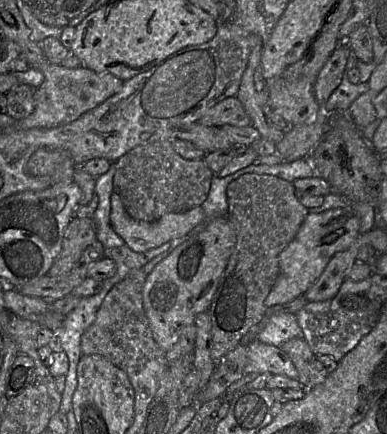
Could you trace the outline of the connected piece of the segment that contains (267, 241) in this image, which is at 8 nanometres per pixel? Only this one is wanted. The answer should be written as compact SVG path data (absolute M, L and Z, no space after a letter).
M249 173L227 187L227 219L236 233L236 244L208 309L211 320L211 358L219 364L241 340L248 338L266 318L265 299L279 274L279 255L294 239L307 215L291 182L267 174Z

